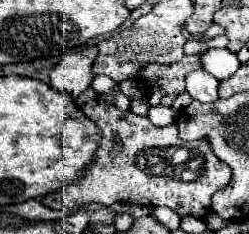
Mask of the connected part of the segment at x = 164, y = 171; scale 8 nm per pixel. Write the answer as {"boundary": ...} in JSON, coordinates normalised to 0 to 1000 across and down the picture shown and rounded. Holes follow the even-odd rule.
{"boundary":[[[386,419],[329,453],[345,504],[361,504],[402,556],[402,615],[378,650],[378,692],[345,709],[337,744],[241,803],[233,821],[161,846],[193,889],[289,897],[361,863],[410,880],[450,880],[466,863],[522,863],[562,880],[675,880],[723,932],[779,923],[827,932],[843,906],[843,846],[859,821],[916,795],[932,769],[932,726],[892,684],[876,684],[835,607],[779,598],[747,607],[715,581],[707,530],[667,547],[618,538],[594,504],[546,496],[522,470],[474,470],[458,444]],[[474,573],[490,598],[490,658],[450,675],[450,581]],[[731,752],[795,752],[787,769],[731,769]]]}

